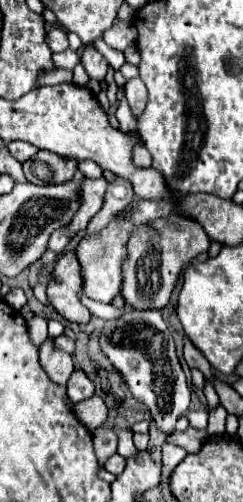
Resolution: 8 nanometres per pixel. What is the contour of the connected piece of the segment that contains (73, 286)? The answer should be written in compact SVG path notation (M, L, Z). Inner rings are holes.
M74 251L64 253L52 271L52 279L46 287L48 299L54 309L70 323L88 323L90 311L78 299L80 291L80 265L76 263Z

